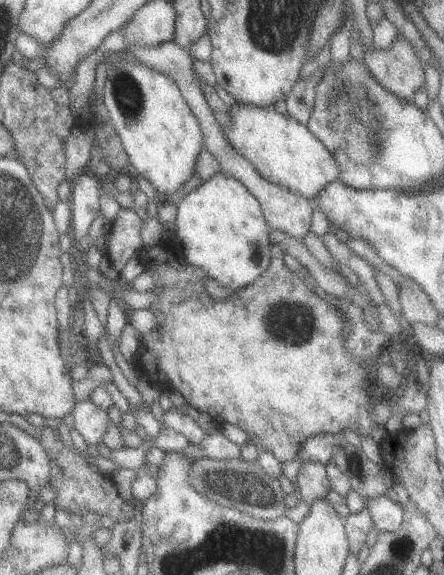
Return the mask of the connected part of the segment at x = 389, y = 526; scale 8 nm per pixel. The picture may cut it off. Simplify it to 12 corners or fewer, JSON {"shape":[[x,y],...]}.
{"shape":[[391,495],[369,499],[371,525],[377,533],[401,525],[402,506]]}

